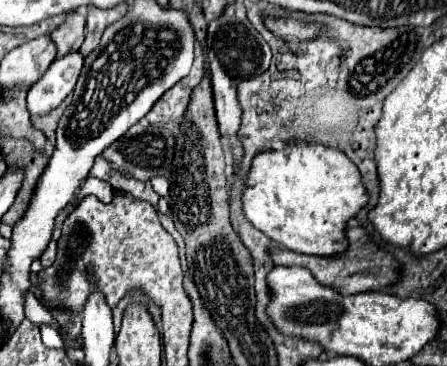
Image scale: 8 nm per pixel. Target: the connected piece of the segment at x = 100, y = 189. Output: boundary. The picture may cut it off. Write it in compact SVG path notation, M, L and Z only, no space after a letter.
M86 178L84 180L84 184L82 184L82 188L78 190L78 196L76 204L80 204L86 196L96 196L100 202L104 202L104 204L110 204L112 202L112 186L110 186L110 182L104 182L104 180L100 180L100 178Z

